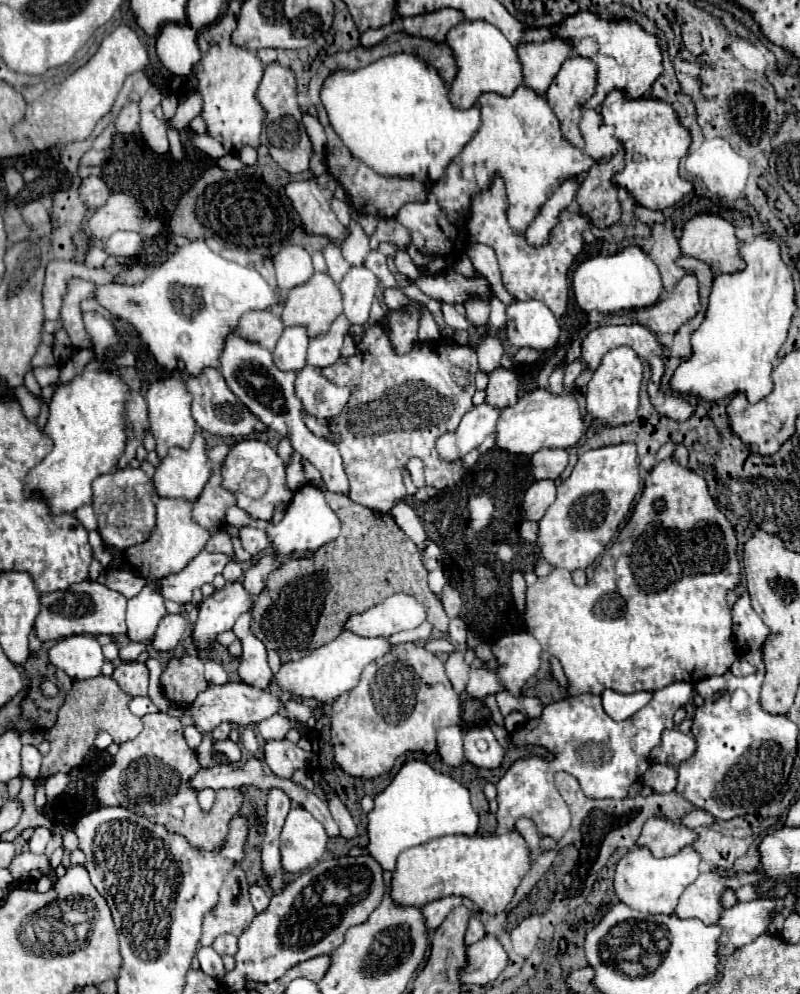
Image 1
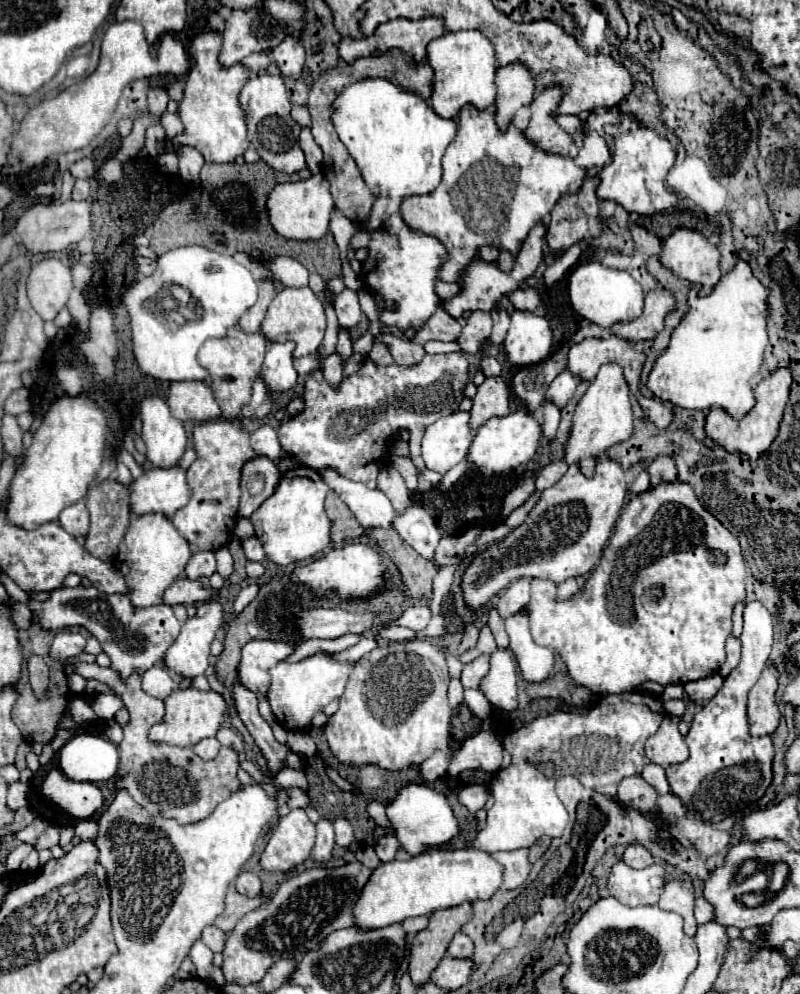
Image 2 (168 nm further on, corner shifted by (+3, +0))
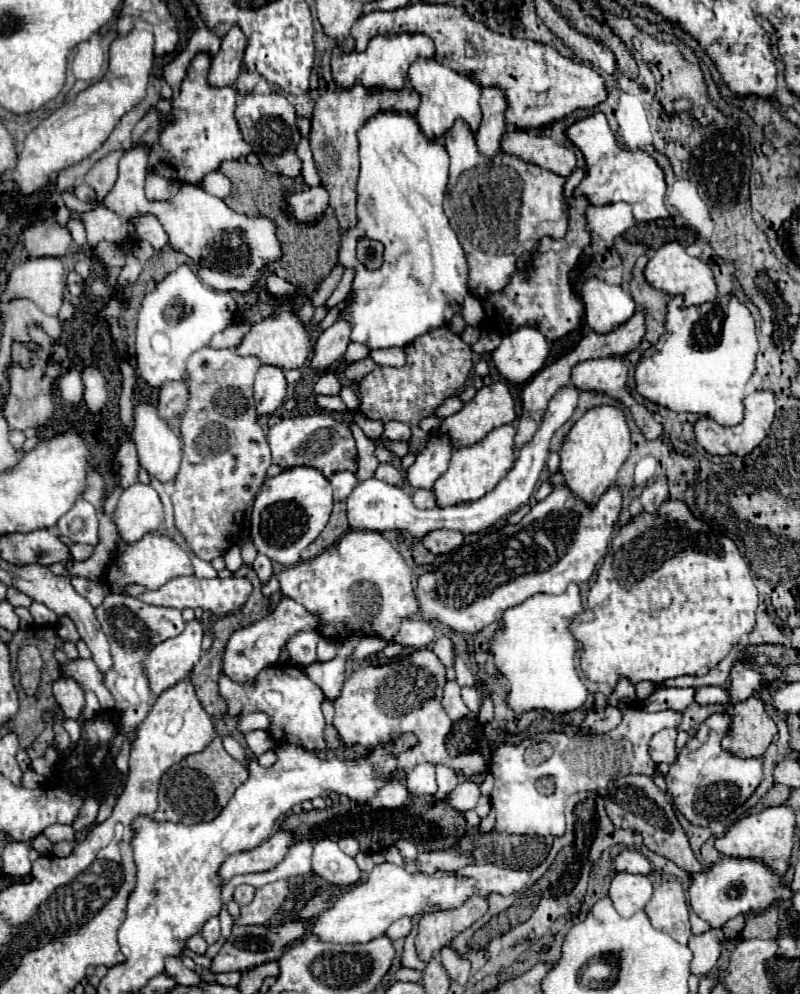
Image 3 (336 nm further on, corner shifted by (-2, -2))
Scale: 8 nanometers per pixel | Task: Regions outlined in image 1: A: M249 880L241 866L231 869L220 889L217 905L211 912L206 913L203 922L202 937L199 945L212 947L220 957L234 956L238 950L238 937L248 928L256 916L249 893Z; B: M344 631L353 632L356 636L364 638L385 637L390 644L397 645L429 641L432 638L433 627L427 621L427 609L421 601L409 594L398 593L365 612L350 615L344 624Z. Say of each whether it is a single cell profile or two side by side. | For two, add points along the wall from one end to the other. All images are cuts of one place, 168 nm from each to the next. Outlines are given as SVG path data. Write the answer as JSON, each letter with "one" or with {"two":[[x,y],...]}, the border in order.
{"A":{"two":[[237,937],[232,933],[222,933],[213,940],[210,944],[211,946]]},"B":{"two":[[426,621],[412,629],[398,631],[387,638]]}}

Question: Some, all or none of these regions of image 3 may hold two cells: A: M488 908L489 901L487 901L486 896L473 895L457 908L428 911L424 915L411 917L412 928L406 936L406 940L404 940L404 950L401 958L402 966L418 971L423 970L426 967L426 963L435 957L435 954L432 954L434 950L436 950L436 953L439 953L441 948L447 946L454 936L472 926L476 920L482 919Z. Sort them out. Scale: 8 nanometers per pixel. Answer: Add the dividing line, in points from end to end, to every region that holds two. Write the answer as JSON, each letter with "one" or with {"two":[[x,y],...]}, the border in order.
{"A":{"two":[[421,915],[416,925],[414,946],[417,954],[425,963]]}}

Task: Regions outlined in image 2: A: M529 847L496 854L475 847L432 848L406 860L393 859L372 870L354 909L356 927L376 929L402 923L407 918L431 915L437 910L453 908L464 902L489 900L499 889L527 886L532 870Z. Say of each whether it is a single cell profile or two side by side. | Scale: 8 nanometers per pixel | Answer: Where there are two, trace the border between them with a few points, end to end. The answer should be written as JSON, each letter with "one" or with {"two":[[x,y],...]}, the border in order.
{"A":{"two":[[494,854],[493,856],[504,868],[501,888]]}}

